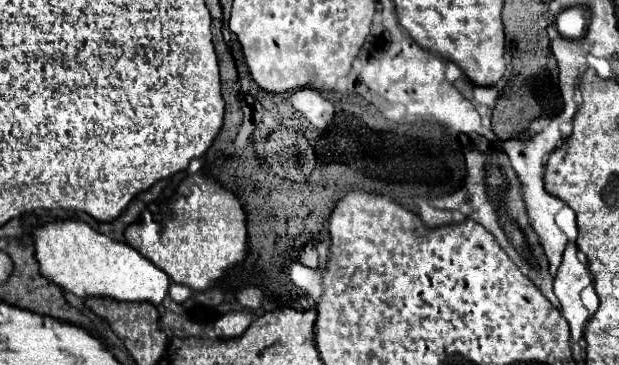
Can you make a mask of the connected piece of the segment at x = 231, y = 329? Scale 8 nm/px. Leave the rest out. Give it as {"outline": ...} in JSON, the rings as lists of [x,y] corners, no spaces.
{"outline":[[[227,312],[215,322],[213,332],[217,338],[237,338],[245,332],[251,320],[253,320],[253,314],[249,312]]]}

